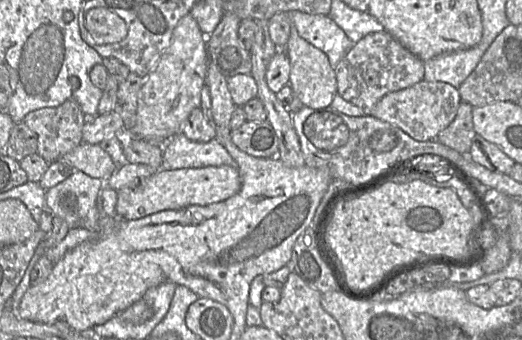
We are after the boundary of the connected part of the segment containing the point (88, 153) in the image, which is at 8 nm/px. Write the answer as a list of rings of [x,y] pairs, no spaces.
[[[81,143],[58,159],[93,178],[107,180],[118,168],[100,144]]]

